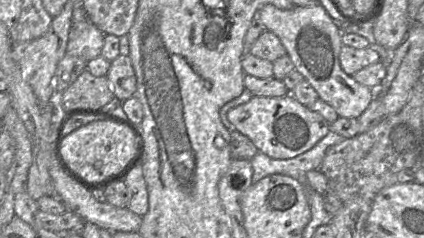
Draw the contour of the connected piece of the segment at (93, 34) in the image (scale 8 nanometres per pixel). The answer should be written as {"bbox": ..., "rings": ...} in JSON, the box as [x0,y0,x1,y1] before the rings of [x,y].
{"bbox":[66,21,103,62],"rings":[[[84,21],[72,26],[66,53],[89,62],[101,55],[103,34],[93,23]]]}

